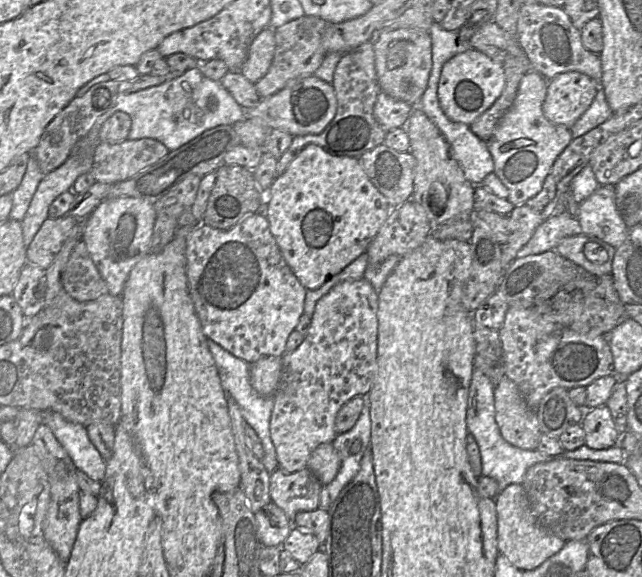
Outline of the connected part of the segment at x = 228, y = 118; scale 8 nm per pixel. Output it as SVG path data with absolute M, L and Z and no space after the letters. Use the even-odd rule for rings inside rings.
M194 67L160 85L130 94L120 94L115 104L98 117L91 131L76 144L73 154L80 154L85 149L86 154L93 154L95 146L99 143L98 135L103 123L118 111L125 112L131 118L128 140L154 139L164 144L169 152L209 129L221 125L232 126L245 118L245 109L234 100L220 81L206 78L199 67ZM210 97L216 99L214 111L209 111L207 107L207 100Z

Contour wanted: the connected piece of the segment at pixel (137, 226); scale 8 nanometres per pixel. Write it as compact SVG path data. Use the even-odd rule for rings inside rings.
M118 197L103 200L82 221L81 240L108 287L108 294L121 297L124 284L134 265L151 252L151 237L157 213L148 201Z

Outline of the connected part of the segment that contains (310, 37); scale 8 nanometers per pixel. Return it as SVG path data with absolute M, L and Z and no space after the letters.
M304 15L274 29L275 51L273 60L267 73L254 84L261 98L269 97L290 83L314 74L325 56L322 36L327 25L328 23L320 17Z

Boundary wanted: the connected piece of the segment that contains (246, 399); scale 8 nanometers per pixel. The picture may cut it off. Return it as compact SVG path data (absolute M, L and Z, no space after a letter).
M207 340L207 345L215 361L223 390L227 393L228 397L236 401L246 424L255 431L261 440L264 456L260 461L269 473L273 472L279 466L276 451L270 437L270 418L274 405L273 396L263 396L254 390L250 382L251 364L235 357L214 341Z

